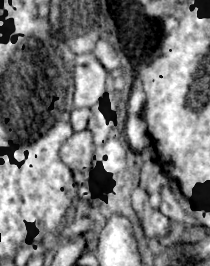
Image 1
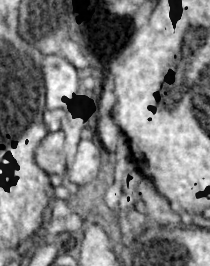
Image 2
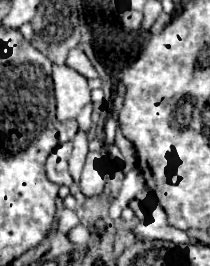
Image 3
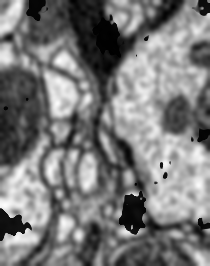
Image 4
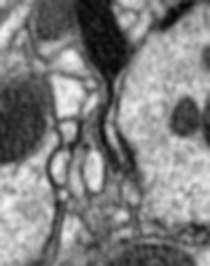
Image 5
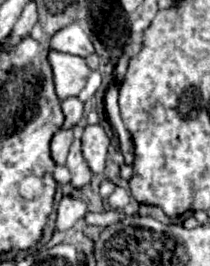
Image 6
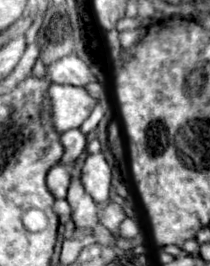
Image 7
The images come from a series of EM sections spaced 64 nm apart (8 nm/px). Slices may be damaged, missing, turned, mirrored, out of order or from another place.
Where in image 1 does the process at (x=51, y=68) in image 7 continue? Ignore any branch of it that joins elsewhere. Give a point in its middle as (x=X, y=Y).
(x=103, y=51)

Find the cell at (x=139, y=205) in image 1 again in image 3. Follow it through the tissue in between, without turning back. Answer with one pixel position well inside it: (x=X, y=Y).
(x=134, y=183)

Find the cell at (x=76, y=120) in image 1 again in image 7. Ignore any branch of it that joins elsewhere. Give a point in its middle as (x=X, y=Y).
(x=74, y=140)

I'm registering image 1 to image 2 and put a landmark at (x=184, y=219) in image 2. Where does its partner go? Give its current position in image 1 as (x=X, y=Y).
(x=207, y=223)

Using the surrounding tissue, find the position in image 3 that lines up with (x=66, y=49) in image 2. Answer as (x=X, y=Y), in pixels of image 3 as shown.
(x=79, y=59)

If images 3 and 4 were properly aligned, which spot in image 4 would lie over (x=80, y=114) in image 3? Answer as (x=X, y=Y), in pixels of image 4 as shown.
(x=72, y=115)

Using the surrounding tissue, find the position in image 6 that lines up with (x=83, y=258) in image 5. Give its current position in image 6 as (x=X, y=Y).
(x=80, y=236)

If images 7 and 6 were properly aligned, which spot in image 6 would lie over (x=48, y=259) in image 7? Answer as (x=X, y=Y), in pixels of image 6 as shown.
(x=43, y=227)

